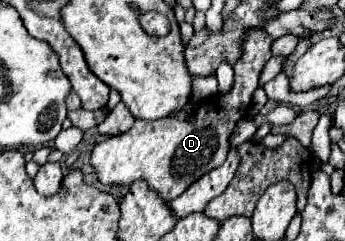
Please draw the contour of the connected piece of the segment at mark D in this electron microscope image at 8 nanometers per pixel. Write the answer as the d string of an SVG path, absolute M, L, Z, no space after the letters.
M261 30L247 32L243 42L243 56L233 66L235 84L223 96L211 96L197 112L193 122L183 122L175 118L163 118L155 122L135 120L133 128L121 136L105 138L91 152L91 166L97 180L105 186L131 186L135 180L145 180L147 186L165 202L181 196L193 182L203 174L219 168L229 152L229 136L237 122L249 112L249 104L255 88L259 86L259 74L265 62L271 58L271 36Z

